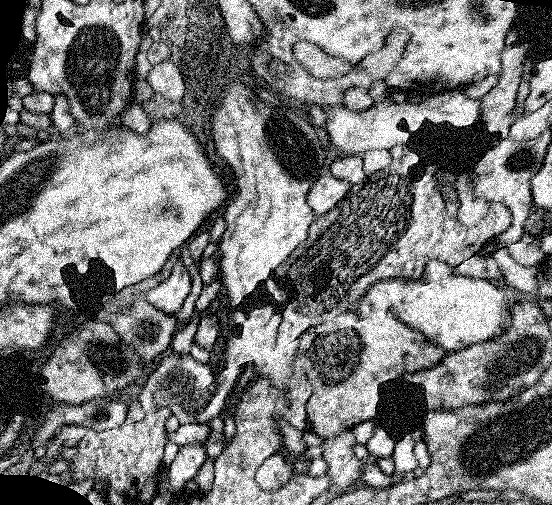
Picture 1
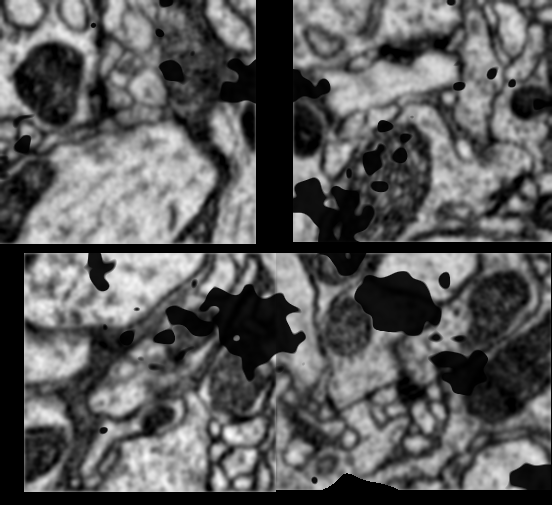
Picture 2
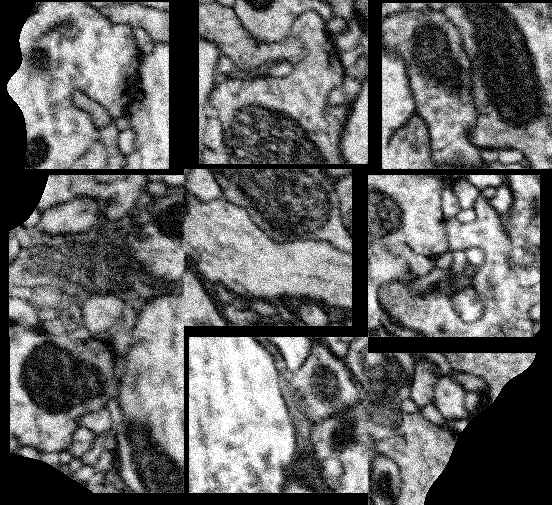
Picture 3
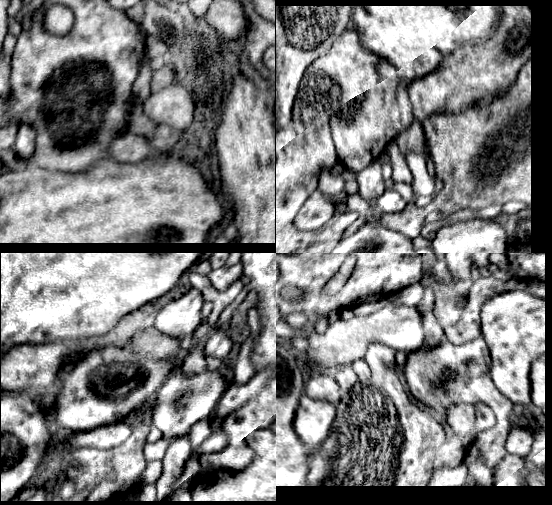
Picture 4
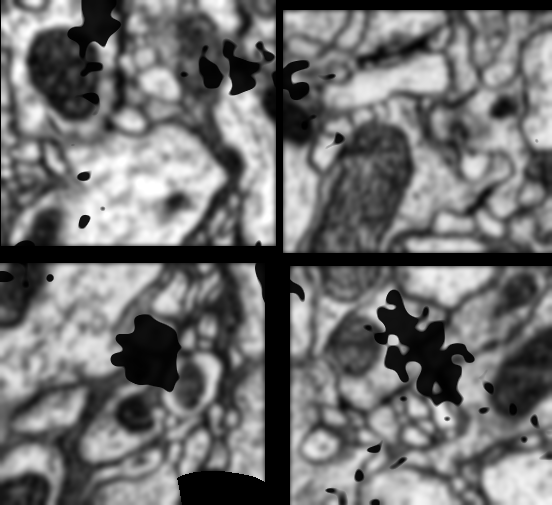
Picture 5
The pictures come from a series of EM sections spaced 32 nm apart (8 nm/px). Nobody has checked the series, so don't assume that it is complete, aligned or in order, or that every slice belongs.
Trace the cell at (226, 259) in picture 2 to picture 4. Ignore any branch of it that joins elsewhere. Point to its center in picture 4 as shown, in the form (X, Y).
(180, 319)

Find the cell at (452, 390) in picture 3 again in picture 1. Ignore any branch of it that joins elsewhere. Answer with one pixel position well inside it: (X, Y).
(188, 463)

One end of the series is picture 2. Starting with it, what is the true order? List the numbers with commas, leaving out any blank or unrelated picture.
2, 3, 1, 5, 4

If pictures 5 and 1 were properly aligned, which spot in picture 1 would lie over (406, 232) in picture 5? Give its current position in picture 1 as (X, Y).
(391, 277)

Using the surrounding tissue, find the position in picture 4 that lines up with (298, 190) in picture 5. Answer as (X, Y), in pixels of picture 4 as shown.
(278, 454)

